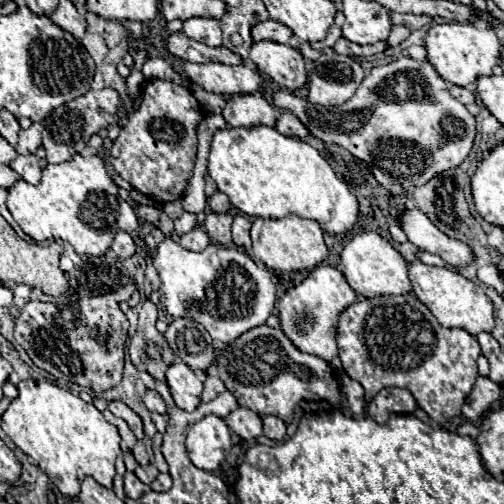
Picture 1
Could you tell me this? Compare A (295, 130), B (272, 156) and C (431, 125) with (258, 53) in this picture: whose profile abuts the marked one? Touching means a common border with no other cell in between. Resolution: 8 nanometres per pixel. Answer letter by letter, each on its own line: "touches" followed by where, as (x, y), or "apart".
A: apart
B: apart
C: touches (288, 90)

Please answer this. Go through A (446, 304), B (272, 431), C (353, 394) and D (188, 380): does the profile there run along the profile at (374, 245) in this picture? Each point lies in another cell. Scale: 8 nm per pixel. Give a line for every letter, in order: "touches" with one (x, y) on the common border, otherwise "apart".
A: touches (408, 277)
B: apart
C: apart
D: apart

